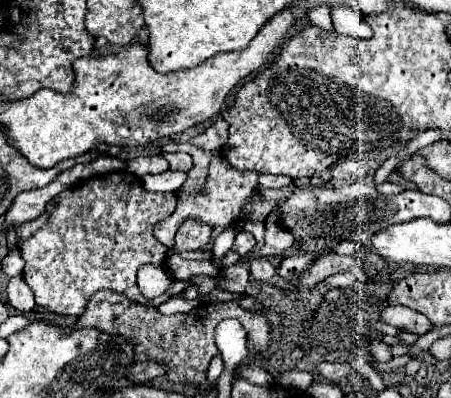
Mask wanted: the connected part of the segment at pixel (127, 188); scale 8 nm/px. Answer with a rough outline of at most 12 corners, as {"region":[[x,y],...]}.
{"region":[[117,171],[61,192],[19,241],[35,303],[81,315],[97,291],[145,299],[153,227],[175,193]]}

